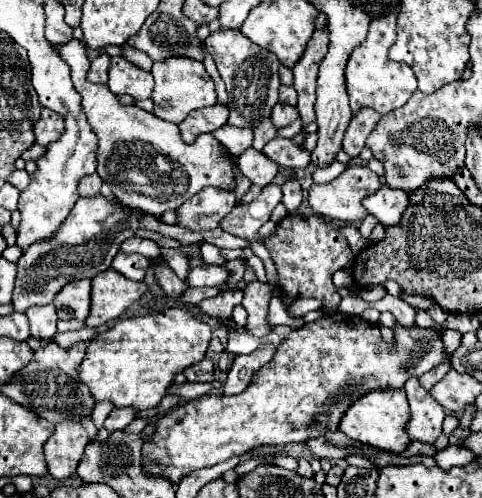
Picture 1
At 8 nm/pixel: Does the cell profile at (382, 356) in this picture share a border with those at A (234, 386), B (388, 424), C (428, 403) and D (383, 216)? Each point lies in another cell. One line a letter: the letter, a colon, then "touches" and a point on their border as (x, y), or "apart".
A: touches (253, 375)
B: touches (364, 394)
C: touches (408, 378)
D: apart

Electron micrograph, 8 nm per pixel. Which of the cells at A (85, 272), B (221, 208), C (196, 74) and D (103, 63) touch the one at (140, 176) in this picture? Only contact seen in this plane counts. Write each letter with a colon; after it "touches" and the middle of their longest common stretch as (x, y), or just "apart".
A: touches (126, 208)
B: touches (201, 189)
C: touches (164, 118)
D: touches (92, 80)

